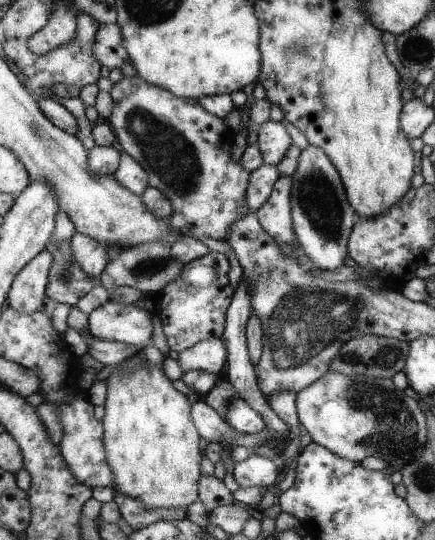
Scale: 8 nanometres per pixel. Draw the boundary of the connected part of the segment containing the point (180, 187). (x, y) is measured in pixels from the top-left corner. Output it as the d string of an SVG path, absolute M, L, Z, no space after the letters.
M138 74L131 78L123 76L121 80L114 84L111 91L115 97L115 110L109 121L114 126L115 134L122 150L129 156L132 156L143 167L143 170L148 174L148 184L160 190L171 201L174 210L173 214L179 213L183 216L184 233L196 239L203 238L203 236L214 238L215 240L226 239L230 234L231 226L245 215L251 213L246 201L246 190L250 184L251 173L245 170L245 166L241 168L239 162L231 160L231 146L233 146L233 138L231 136L233 136L233 132L229 130L226 121L213 113L207 112L207 109L204 109L197 99L179 98L167 89L151 84Z

